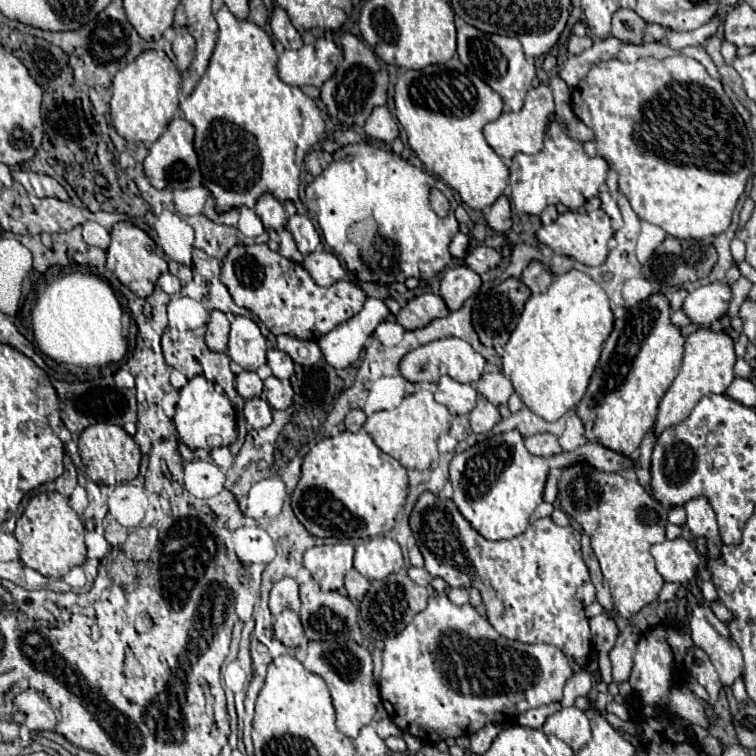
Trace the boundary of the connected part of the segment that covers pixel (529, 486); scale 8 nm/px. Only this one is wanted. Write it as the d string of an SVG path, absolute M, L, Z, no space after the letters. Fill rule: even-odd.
M514 429L498 435L490 435L484 441L478 441L474 447L454 455L450 461L450 483L454 487L452 501L458 505L464 519L486 539L512 539L522 535L530 525L530 515L542 503L544 485L548 481L550 465L576 465L584 463L604 473L620 473L628 467L634 467L632 457L620 457L596 441L582 445L572 453L560 453L552 457L530 455L524 447L524 437Z

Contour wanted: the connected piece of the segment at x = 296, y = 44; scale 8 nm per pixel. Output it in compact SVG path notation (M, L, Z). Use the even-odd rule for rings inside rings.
M274 7L272 19L270 19L270 27L272 27L274 37L284 45L284 49L300 49L304 45L302 39L300 39L300 35L298 35L298 31L290 23L288 15L284 13L284 9Z

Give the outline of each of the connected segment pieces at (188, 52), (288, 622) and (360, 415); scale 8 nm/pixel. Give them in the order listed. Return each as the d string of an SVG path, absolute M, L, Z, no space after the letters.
M178 27L174 31L176 31L176 41L172 43L172 51L176 55L176 67L180 71L186 71L194 59L196 43L194 43L194 37L184 27Z
M290 609L280 613L274 621L274 635L286 647L298 647L304 641L304 629L300 623L300 615Z
M354 409L354 411L350 411L350 413L346 415L344 427L346 427L348 431L352 431L352 433L358 433L358 431L364 427L364 421L366 421L364 411L362 411L362 409Z

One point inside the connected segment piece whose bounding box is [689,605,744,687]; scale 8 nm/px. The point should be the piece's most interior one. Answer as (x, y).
(715, 641)

